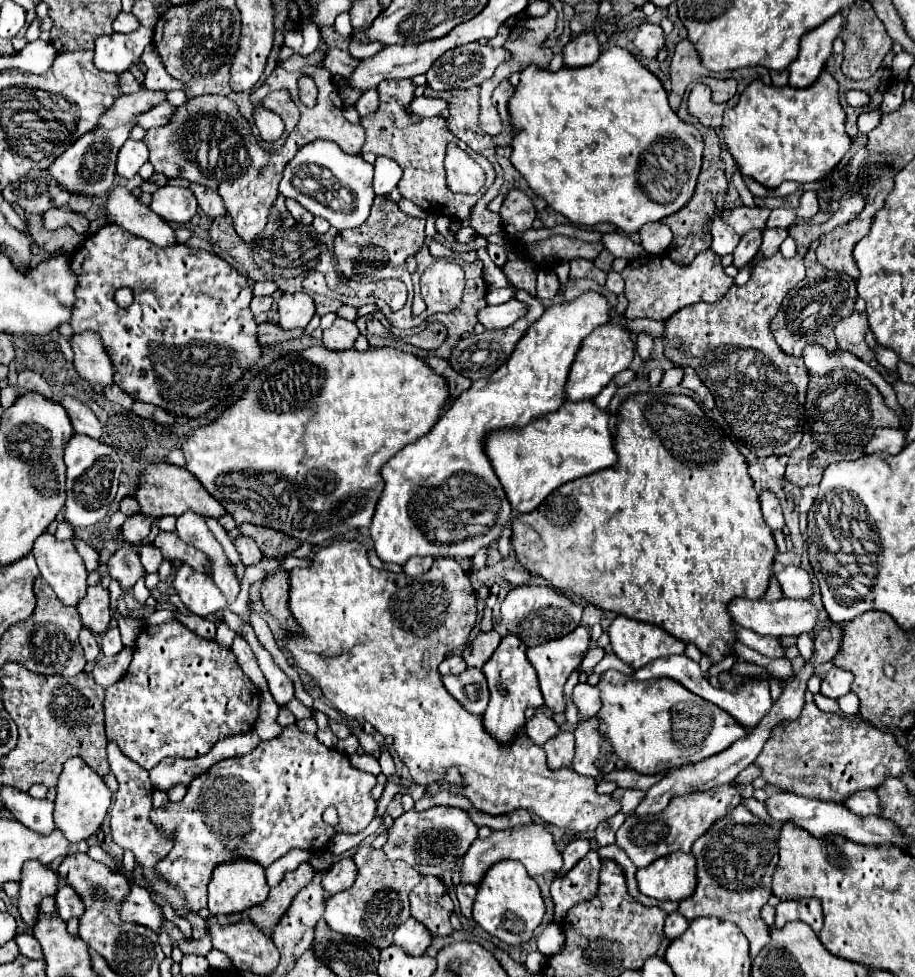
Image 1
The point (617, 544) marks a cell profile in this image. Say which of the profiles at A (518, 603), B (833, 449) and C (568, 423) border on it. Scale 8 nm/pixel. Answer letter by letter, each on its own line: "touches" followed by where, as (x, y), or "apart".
A: touches (557, 590)
B: apart
C: touches (577, 478)

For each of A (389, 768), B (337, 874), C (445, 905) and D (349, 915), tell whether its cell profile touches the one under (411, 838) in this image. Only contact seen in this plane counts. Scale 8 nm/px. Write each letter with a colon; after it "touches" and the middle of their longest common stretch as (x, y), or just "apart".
A: apart
B: apart
C: touches (432, 874)
D: touches (404, 862)

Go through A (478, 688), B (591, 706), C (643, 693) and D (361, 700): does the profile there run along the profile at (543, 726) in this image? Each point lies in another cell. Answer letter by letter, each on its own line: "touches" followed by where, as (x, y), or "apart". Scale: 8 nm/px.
A: apart
B: apart
C: apart
D: touches (531, 739)

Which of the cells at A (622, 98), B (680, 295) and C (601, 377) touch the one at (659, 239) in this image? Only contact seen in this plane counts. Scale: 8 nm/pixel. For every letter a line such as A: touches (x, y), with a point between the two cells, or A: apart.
A: touches (649, 223)
B: touches (655, 254)
C: apart

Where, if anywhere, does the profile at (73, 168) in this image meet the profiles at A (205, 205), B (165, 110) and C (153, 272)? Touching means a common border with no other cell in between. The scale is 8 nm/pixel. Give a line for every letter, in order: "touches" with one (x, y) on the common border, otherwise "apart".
A: apart
B: touches (147, 110)
C: apart

